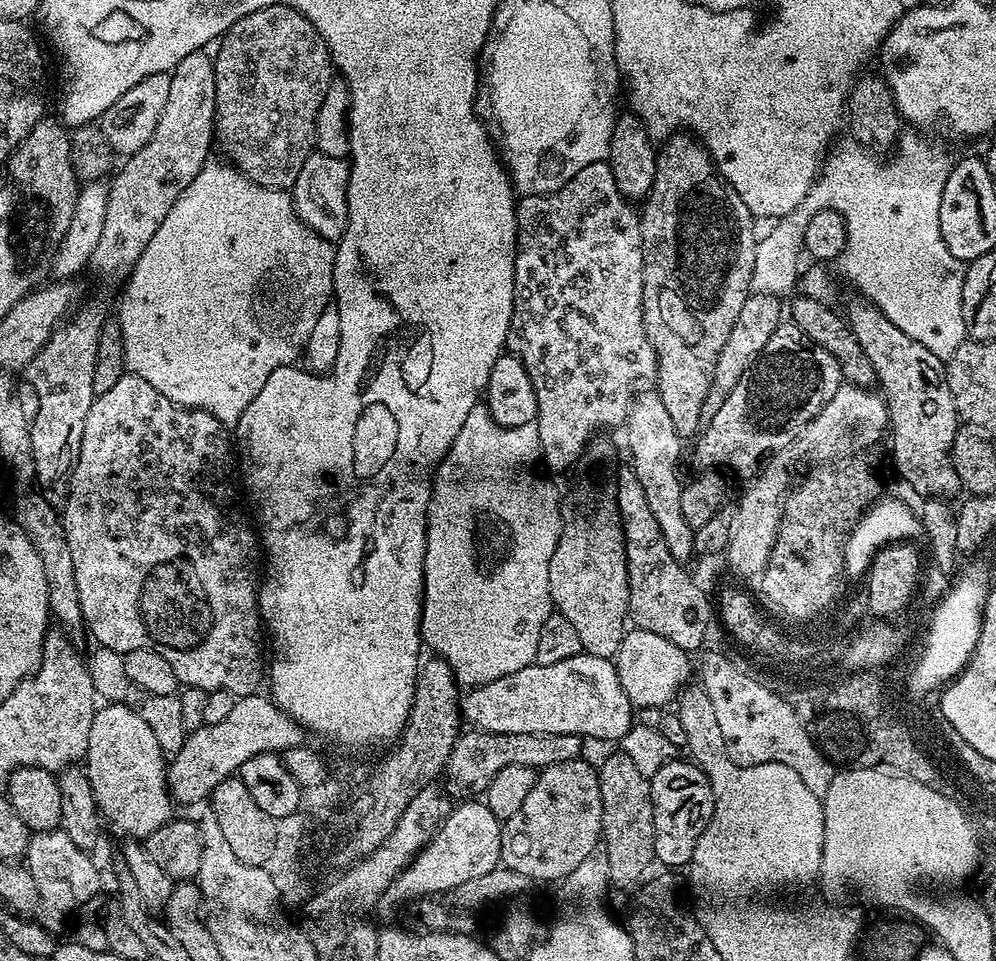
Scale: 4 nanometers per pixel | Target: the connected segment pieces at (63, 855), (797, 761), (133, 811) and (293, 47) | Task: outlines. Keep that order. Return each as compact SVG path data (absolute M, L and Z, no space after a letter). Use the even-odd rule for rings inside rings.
M59 830L32 832L29 835L26 866L34 874L34 882L38 882L40 908L45 921L60 920L70 915L99 890L100 872L92 859L89 853L78 850L78 846L74 846L74 842L70 842L70 838Z
M720 652L706 653L700 664L698 660L698 676L699 672L699 683L714 705L724 748L734 763L754 766L778 762L796 771L798 778L802 778L812 792L824 792L828 787L829 766L801 732L804 725L797 721L797 715L780 692L771 692L766 685L747 676L730 657Z
M105 703L97 707L90 726L86 771L103 819L121 828L128 838L147 838L171 821L168 819L172 816L174 801L170 795L164 751L158 746L158 738L154 738L150 726L146 726L146 722L142 722L142 718L138 718L138 714L134 714L127 704Z
M277 2L274 6L266 6L265 8L254 10L254 14L246 14L241 20L234 22L234 26L224 33L218 47L220 49L214 52L214 63L216 65L215 143L218 145L218 148L221 148L229 156L227 159L255 184L260 184L263 188L291 189L292 185L296 183L299 172L302 171L302 162L306 162L306 158L312 155L314 151L318 110L326 98L328 85L334 79L334 65L332 55L328 52L328 43L322 38L322 34L318 34L315 26L297 8L291 8L282 2Z

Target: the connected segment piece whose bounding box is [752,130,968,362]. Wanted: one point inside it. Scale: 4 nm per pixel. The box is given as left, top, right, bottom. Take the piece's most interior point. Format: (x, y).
(890, 208)

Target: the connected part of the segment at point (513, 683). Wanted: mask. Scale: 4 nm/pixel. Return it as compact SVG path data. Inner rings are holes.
M585 652L551 666L534 662L530 667L523 667L494 682L475 685L463 695L461 713L467 723L470 721L473 727L485 732L576 735L612 742L624 737L634 723L634 709L622 688L615 663L609 657Z

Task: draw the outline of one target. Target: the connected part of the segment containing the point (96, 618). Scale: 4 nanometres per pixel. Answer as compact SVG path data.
M126 374L118 378L117 384L106 390L106 394L96 397L90 406L90 414L86 414L82 450L68 482L62 519L66 542L70 542L70 554L74 557L74 582L78 582L78 602L82 602L84 628L96 639L95 643L120 653L156 648L168 659L170 666L174 666L174 674L181 685L201 688L206 693L229 688L239 698L251 696L259 689L256 687L260 684L260 671L263 668L265 671L266 664L260 661L262 621L258 599L258 532L249 513L247 516L240 505L242 492L236 489L236 480L238 484L238 460L234 455L233 437L225 424L218 422L212 412L203 412L201 408L181 408L170 402L166 394L154 390L146 378Z

